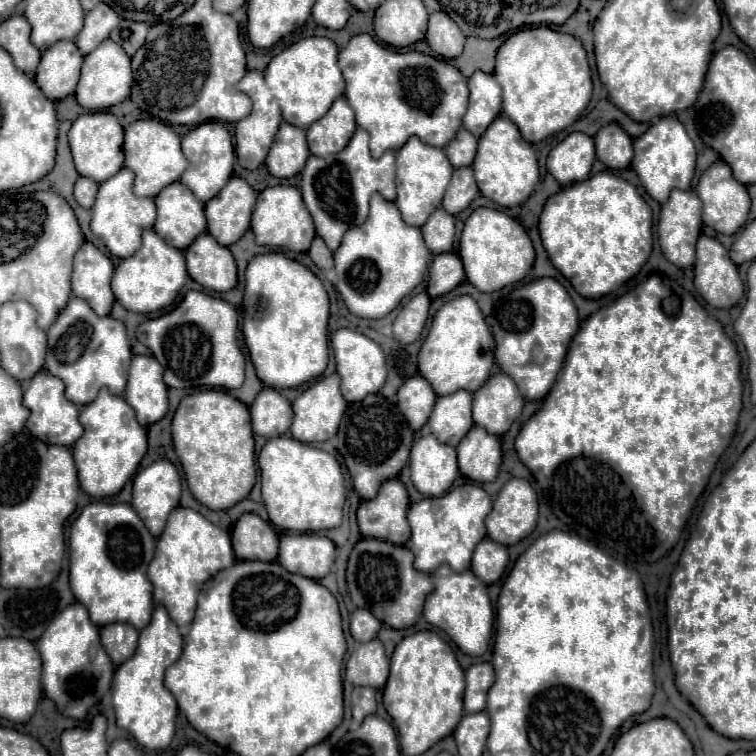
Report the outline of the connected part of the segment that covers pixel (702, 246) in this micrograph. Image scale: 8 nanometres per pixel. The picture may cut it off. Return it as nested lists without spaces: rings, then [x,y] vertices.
[[[701,235],[697,241],[697,259],[695,259],[695,289],[711,307],[733,307],[743,297],[743,281],[737,273],[737,265],[729,259],[729,251],[713,237]]]

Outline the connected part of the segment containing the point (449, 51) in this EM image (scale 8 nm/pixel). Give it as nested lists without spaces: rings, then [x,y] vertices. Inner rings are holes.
[[[431,13],[427,43],[437,55],[445,59],[455,59],[463,51],[465,35],[451,17],[445,17],[445,13]]]

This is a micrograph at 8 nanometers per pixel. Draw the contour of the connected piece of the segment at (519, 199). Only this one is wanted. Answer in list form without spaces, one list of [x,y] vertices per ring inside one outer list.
[[[505,115],[497,117],[497,121],[493,121],[493,125],[489,125],[489,129],[479,139],[473,171],[481,195],[503,207],[515,207],[527,201],[535,189],[535,183],[539,181],[537,157],[531,143],[521,137],[517,125],[513,125],[513,121],[509,121]]]

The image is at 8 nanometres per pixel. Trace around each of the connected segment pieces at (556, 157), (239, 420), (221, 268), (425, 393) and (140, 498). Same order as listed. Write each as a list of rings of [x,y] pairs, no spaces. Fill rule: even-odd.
[[[574,132],[549,153],[547,169],[561,185],[569,185],[585,181],[591,173],[593,161],[595,161],[593,139],[585,133]]]
[[[217,389],[191,393],[179,403],[171,429],[187,485],[199,503],[219,511],[237,505],[251,493],[257,469],[251,415],[245,403]]]
[[[203,233],[185,251],[189,275],[209,291],[231,291],[237,285],[237,267],[231,251]]]
[[[415,375],[399,387],[397,407],[409,421],[411,429],[419,431],[429,419],[435,399],[437,399],[437,395],[433,393],[431,385],[421,375]]]
[[[159,459],[141,469],[133,479],[131,505],[155,537],[163,533],[169,513],[179,505],[179,497],[181,479],[175,465],[167,459]]]

